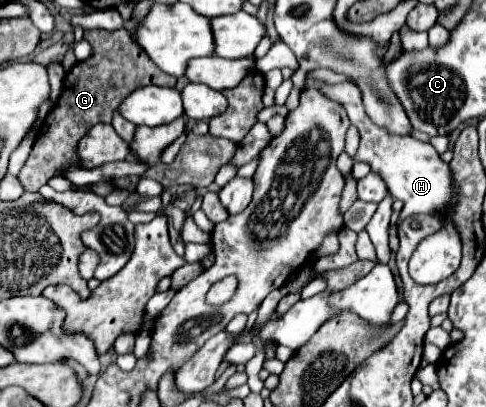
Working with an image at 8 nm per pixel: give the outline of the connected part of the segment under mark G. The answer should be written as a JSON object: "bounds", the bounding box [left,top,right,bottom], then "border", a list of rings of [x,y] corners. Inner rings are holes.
{"bounds":[19,29,175,191],"border":[[[89,29],[85,31],[85,39],[89,41],[93,53],[89,59],[77,63],[63,79],[63,89],[49,111],[49,115],[43,121],[43,127],[37,135],[37,141],[33,145],[33,151],[29,159],[25,161],[19,181],[25,187],[25,191],[39,191],[53,175],[57,175],[57,169],[79,165],[79,159],[75,155],[77,141],[97,123],[111,123],[113,113],[117,105],[135,89],[145,85],[159,85],[159,87],[175,87],[175,77],[163,73],[157,69],[153,61],[149,61],[147,53],[139,49],[127,31],[101,31],[101,29]]]}

